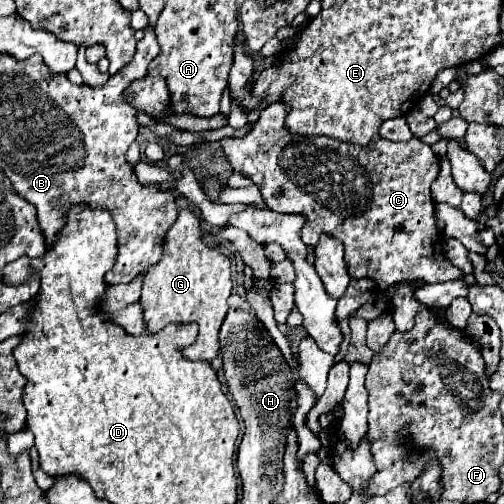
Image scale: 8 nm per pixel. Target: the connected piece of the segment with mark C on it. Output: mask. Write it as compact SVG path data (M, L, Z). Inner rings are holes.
M274 102L262 110L258 124L244 138L222 138L218 144L224 152L224 158L230 162L236 174L248 176L262 192L262 198L268 208L276 212L300 212L306 216L306 226L302 228L302 242L310 248L316 248L322 234L332 236L334 240L344 244L344 262L348 266L348 274L352 278L372 278L380 290L386 290L392 284L400 284L394 294L407 302L407 307L392 308L392 316L396 322L396 330L406 332L414 326L414 314L418 310L428 308L420 304L413 293L418 288L409 285L411 281L448 282L456 280L462 272L452 266L442 252L440 230L434 222L434 202L430 198L430 184L438 176L438 156L432 152L428 144L420 138L412 138L410 142L390 142L380 136L372 138L372 156L370 148L338 142L334 138L318 136L304 138L292 136L284 128L284 118L288 108L282 102Z

